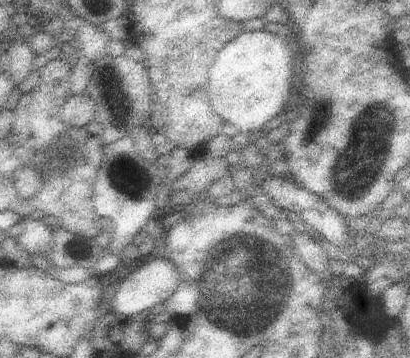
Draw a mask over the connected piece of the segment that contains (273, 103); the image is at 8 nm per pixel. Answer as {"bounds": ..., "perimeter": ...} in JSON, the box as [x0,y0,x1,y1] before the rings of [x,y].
{"bounds":[209,28,293,132],"perimeter":[[[263,28],[261,31],[243,30],[227,43],[213,67],[209,69],[209,103],[225,123],[233,124],[239,132],[255,131],[277,123],[281,111],[289,105],[293,83],[293,53],[277,34]]]}

